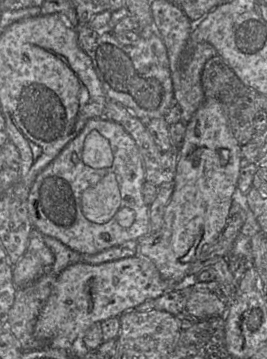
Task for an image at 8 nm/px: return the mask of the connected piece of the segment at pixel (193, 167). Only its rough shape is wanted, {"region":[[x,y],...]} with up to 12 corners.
{"region":[[225,107],[185,124],[158,231],[137,240],[174,284],[225,228],[244,163]]}

